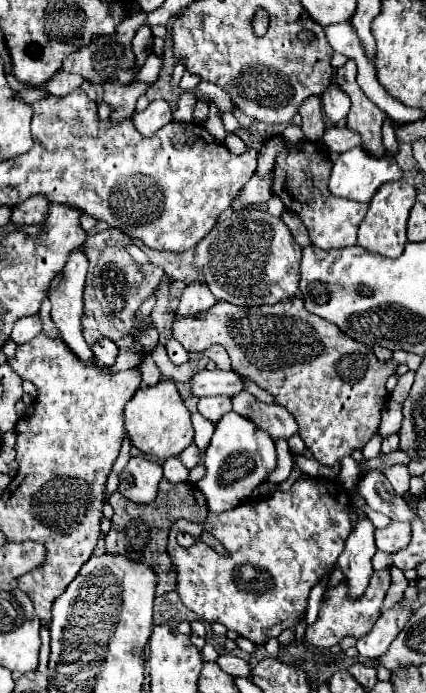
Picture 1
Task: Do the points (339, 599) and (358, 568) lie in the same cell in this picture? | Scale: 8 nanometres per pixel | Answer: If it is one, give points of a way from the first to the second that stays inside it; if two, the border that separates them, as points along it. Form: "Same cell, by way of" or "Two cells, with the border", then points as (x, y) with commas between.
Two cells, with the border (345, 581), (348, 583), (350, 597), (354, 599), (360, 598), (369, 585), (373, 570)

